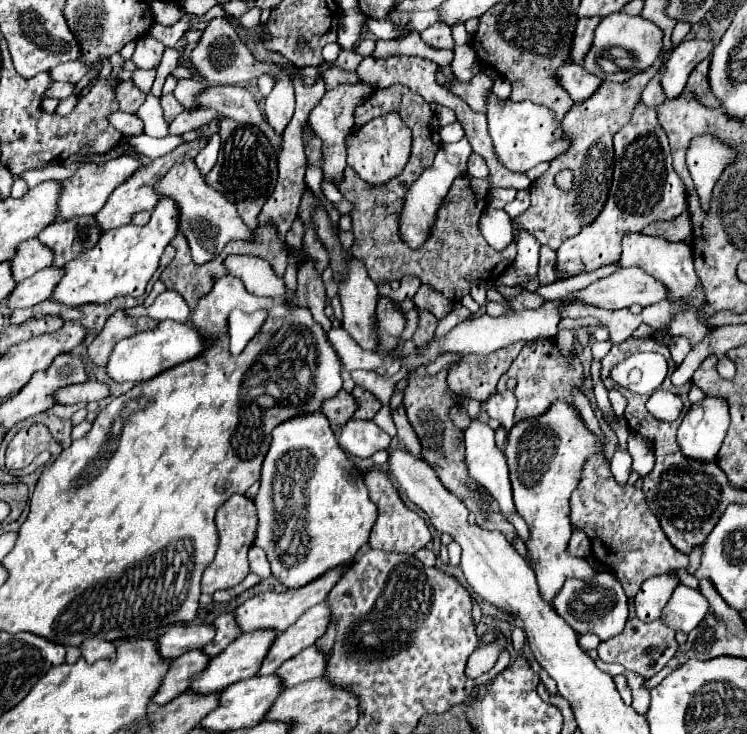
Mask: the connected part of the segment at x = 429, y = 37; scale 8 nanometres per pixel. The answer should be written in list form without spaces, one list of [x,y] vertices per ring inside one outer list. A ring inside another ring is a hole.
[[[447,24],[429,26],[427,30],[421,32],[421,38],[431,48],[449,48],[449,50],[453,50],[453,36],[451,36],[451,28]]]

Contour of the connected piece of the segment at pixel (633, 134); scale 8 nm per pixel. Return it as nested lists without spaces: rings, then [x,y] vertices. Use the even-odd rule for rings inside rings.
[[[643,102],[637,104],[631,120],[615,134],[613,142],[615,142],[615,176],[613,176],[613,184],[611,184],[611,190],[609,190],[609,200],[607,200],[603,212],[599,214],[599,218],[591,226],[585,226],[577,236],[565,240],[559,246],[557,264],[555,264],[555,270],[559,272],[559,276],[563,276],[563,274],[577,276],[577,274],[583,274],[583,272],[593,272],[597,268],[615,264],[621,258],[621,240],[623,240],[623,236],[627,236],[631,232],[641,232],[647,224],[651,224],[655,220],[675,220],[677,216],[681,216],[683,210],[687,210],[685,184],[673,170],[669,142],[667,142],[667,136],[665,136],[663,128],[657,122],[655,108],[645,106]],[[651,160],[663,162],[663,172],[661,174],[657,174],[657,170],[649,164]]]

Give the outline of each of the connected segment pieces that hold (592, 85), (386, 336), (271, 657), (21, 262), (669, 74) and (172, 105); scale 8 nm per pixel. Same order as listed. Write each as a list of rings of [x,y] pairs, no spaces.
[[[563,64],[555,76],[559,76],[559,84],[563,84],[563,90],[567,90],[575,102],[589,98],[603,82],[601,78],[587,74],[581,64]]]
[[[379,298],[377,302],[377,316],[379,316],[379,334],[381,334],[381,348],[395,350],[399,344],[399,334],[405,328],[403,312],[393,304],[389,298]]]
[[[325,602],[303,612],[295,624],[291,624],[285,632],[281,632],[275,638],[257,674],[259,676],[273,674],[285,660],[299,654],[307,646],[313,646],[315,640],[325,634],[327,622],[329,622],[329,606]]]
[[[37,238],[25,240],[23,244],[19,244],[15,256],[11,258],[11,274],[15,282],[21,282],[33,276],[35,272],[51,266],[51,262],[53,262],[53,252],[47,246],[43,246]]]
[[[685,40],[679,44],[679,48],[673,50],[659,80],[667,100],[677,98],[685,90],[689,74],[703,58],[711,54],[711,50],[713,50],[713,42],[709,40]]]
[[[163,94],[163,96],[161,96],[161,108],[163,109],[165,121],[168,124],[175,120],[177,114],[181,114],[181,112],[185,110],[185,108],[175,100],[173,94]]]

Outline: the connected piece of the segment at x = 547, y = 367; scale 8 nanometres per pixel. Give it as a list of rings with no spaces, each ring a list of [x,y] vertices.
[[[545,340],[545,342],[535,342],[529,346],[523,346],[521,354],[515,358],[511,368],[501,376],[497,386],[505,386],[509,378],[517,380],[513,394],[517,398],[515,422],[519,422],[519,420],[529,420],[531,416],[541,416],[543,412],[547,412],[547,408],[551,408],[551,404],[555,400],[563,400],[563,402],[575,406],[573,390],[575,388],[583,390],[585,376],[583,376],[583,366],[581,366],[577,354],[573,354],[573,358],[569,360],[567,356],[563,356],[563,352],[555,340]]]

